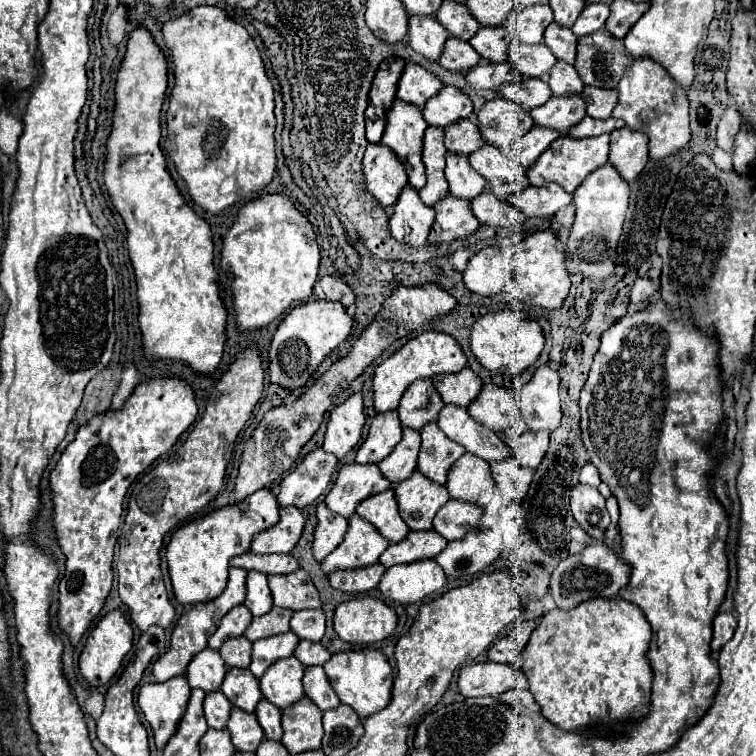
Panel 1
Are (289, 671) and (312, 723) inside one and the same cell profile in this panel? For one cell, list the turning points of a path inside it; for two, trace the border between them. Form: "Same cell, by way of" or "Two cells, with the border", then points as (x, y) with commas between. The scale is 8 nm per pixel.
Two cells, with the border (281, 711), (284, 708), (291, 706), (293, 703), (299, 702), (302, 698), (304, 698), (305, 695)

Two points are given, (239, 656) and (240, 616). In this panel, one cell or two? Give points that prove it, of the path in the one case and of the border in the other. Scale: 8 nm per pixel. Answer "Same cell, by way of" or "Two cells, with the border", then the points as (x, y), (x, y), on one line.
Two cells, with the border (219, 650), (222, 647), (222, 644), (226, 640), (228, 640), (228, 638), (236, 638), (236, 636), (244, 635)

